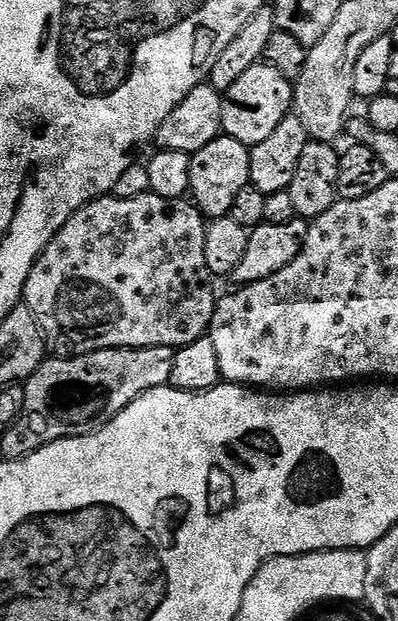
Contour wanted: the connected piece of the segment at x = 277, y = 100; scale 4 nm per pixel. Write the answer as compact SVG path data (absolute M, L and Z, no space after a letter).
M259 64L251 67L241 78L224 93L221 103L223 119L221 128L224 136L239 139L239 143L255 146L263 143L283 119L290 116L293 107L293 85L282 73L275 71L275 67Z

